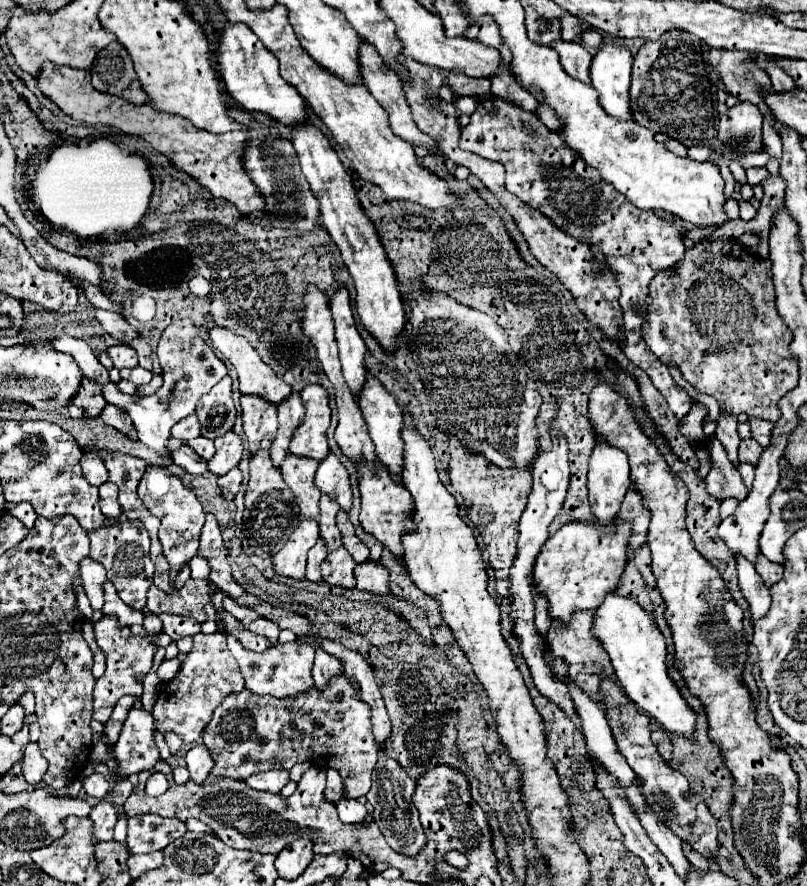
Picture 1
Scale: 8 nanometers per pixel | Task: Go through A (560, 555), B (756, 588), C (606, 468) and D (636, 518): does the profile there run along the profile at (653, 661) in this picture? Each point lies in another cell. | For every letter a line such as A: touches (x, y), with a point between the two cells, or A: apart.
A: touches (603, 600)
B: apart
C: apart
D: apart

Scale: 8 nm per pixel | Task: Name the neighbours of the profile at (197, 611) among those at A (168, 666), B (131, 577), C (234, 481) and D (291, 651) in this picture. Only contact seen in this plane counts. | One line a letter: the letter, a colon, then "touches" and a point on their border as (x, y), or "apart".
A: apart
B: touches (146, 597)
C: apart
D: apart

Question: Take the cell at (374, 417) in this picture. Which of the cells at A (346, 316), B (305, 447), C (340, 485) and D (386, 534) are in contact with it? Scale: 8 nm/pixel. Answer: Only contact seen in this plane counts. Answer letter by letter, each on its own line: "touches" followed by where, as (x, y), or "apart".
A: touches (363, 386)
B: apart
C: apart
D: touches (388, 473)

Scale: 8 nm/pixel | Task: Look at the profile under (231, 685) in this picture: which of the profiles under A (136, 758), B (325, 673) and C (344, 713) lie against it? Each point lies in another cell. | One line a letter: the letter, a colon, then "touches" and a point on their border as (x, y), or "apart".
A: touches (154, 721)
B: apart
C: touches (216, 708)

